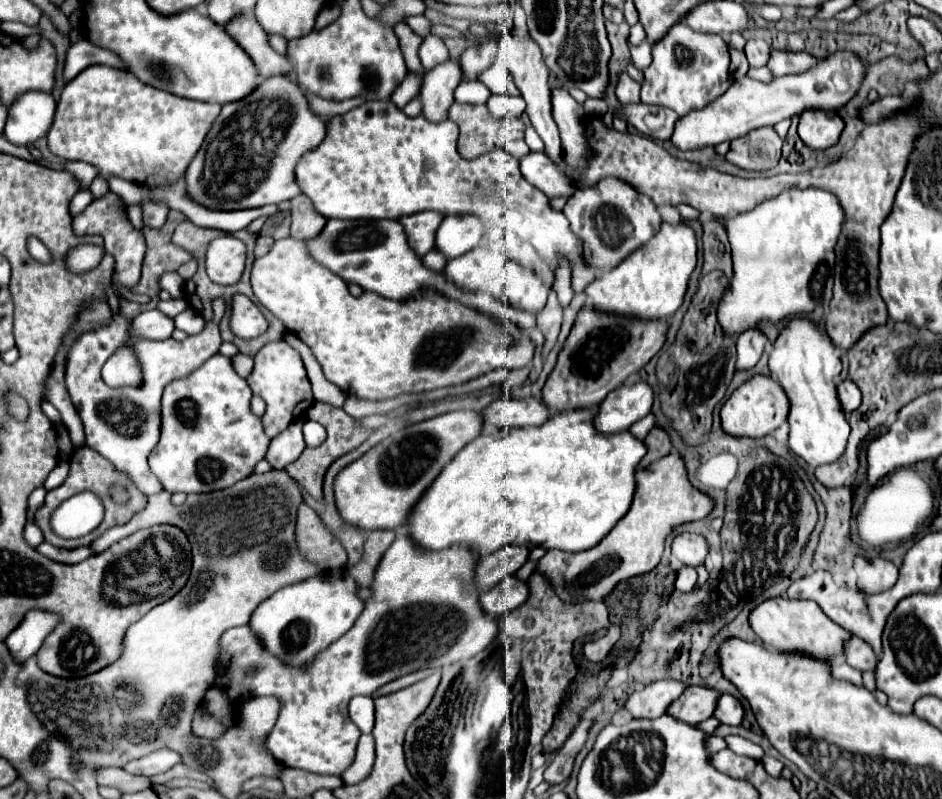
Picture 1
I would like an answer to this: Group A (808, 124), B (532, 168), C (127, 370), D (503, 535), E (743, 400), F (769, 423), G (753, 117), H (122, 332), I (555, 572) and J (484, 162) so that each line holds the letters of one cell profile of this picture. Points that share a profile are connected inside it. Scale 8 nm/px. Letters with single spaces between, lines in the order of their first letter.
A
B
C
D
E F
G
H
I
J

